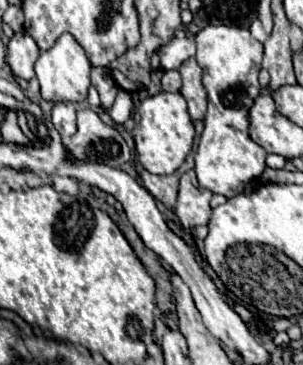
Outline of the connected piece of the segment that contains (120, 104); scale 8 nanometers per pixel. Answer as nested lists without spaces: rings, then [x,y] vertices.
[[[118,91],[116,95],[116,101],[114,101],[114,107],[110,111],[110,117],[116,125],[122,125],[128,117],[130,117],[130,109],[132,109],[132,99],[130,99],[130,93],[126,91]]]

